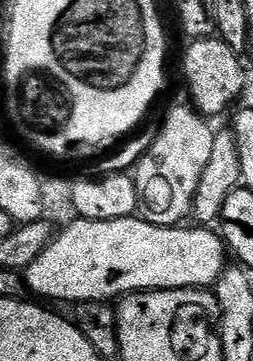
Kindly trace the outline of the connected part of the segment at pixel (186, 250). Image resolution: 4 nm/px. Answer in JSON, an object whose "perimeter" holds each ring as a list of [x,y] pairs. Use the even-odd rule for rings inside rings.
{"perimeter":[[[137,215],[110,221],[73,219],[62,233],[60,230],[54,236],[43,255],[24,270],[28,292],[53,301],[109,303],[151,289],[216,286],[219,275],[227,268],[224,240],[209,227],[185,228],[152,225]]]}

